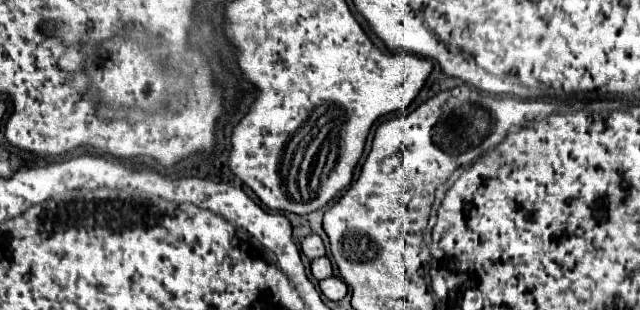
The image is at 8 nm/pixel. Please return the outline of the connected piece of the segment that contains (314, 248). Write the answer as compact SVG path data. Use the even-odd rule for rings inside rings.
M314 234L312 236L306 236L300 246L302 246L304 256L310 258L310 260L324 256L324 244L322 244L322 238L320 236L314 236Z

